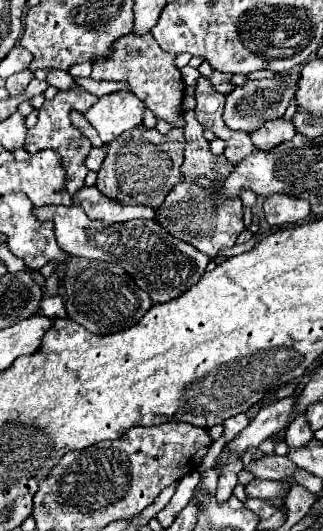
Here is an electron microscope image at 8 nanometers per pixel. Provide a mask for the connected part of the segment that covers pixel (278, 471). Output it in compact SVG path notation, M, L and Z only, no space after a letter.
M264 455L258 461L252 461L250 465L246 465L246 471L252 473L258 479L272 479L272 481L280 481L282 477L292 477L292 473L296 471L296 465L288 459L288 457L280 457L280 455Z

